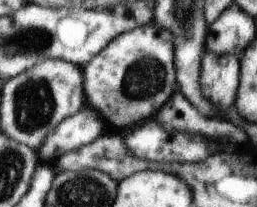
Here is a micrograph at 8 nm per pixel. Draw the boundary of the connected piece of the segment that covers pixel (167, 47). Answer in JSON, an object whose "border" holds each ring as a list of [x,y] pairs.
{"border":[[[151,23],[150,27],[140,26],[117,36],[102,52],[82,67],[86,104],[97,109],[102,117],[106,116],[108,124],[122,127],[122,131],[131,129],[136,125],[136,121],[148,119],[156,105],[164,105],[170,99],[176,83],[174,57],[176,57],[176,47],[174,47],[173,35],[169,30],[162,29],[154,23]]]}

